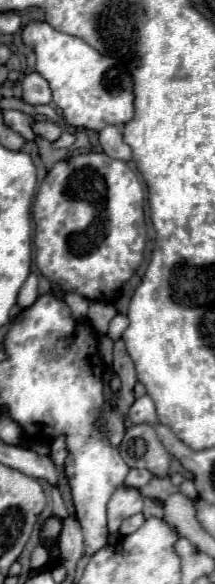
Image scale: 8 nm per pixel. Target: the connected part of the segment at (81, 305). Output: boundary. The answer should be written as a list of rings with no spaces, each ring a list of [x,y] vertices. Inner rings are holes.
[[[75,293],[65,295],[65,303],[69,305],[71,313],[75,319],[85,319],[87,317],[87,309],[89,309],[89,301],[85,297],[79,297]]]

